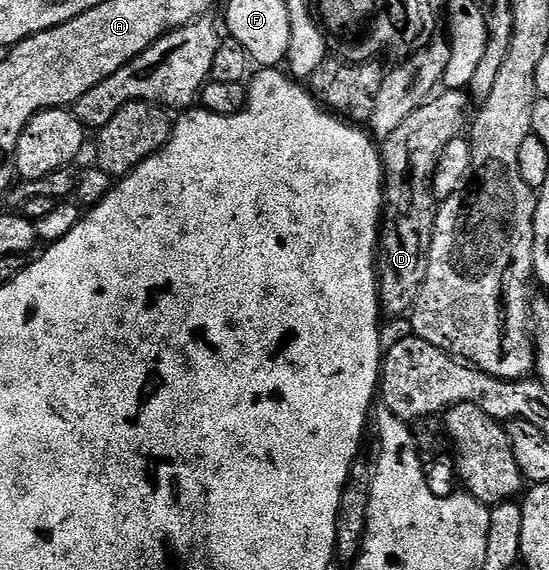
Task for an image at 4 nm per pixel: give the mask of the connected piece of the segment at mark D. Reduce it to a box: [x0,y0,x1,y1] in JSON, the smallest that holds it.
[377,89,470,314]

